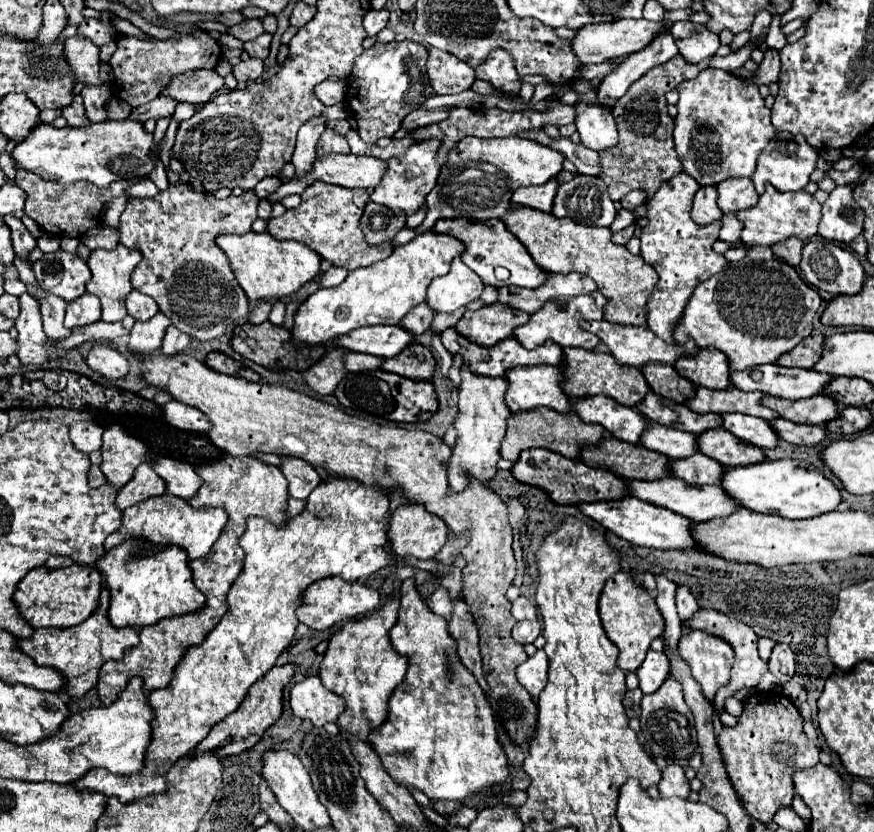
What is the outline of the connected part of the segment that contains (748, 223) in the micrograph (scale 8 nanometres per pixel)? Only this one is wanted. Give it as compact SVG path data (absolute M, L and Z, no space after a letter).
M770 183L766 185L766 191L760 195L758 203L752 209L744 209L738 213L738 219L742 221L742 243L746 245L774 245L778 241L784 241L786 237L800 237L808 239L818 233L820 223L820 209L822 205L806 191L794 191L794 193L780 193Z

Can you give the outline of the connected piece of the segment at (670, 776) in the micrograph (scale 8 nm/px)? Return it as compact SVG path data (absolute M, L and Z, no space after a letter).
M668 765L662 771L662 781L658 785L658 791L662 797L680 797L688 799L690 795L690 783L684 777L684 769L680 765Z

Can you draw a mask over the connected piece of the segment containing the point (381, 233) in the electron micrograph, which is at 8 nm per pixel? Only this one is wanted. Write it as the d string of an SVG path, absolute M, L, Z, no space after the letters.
M368 201L362 213L362 221L360 221L360 229L364 233L364 239L370 245L378 245L384 241L392 241L394 235L404 227L406 217L402 215L392 215L392 211L388 211L388 207L378 205L374 201Z

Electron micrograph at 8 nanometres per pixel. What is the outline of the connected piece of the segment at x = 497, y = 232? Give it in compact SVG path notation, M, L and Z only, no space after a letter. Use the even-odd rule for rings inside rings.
M442 219L440 223L434 225L434 231L438 233L450 233L456 239L460 239L464 243L464 251L460 255L460 259L480 275L480 279L484 281L484 285L492 285L492 287L508 287L508 285L516 285L516 287L530 287L536 289L540 285L544 285L548 281L548 271L544 271L542 267L538 267L534 263L534 259L528 255L526 247L508 231L508 227L500 221L500 219L488 219L484 223L476 223L476 219ZM494 267L506 267L510 271L510 279L508 281L498 281L494 277Z

